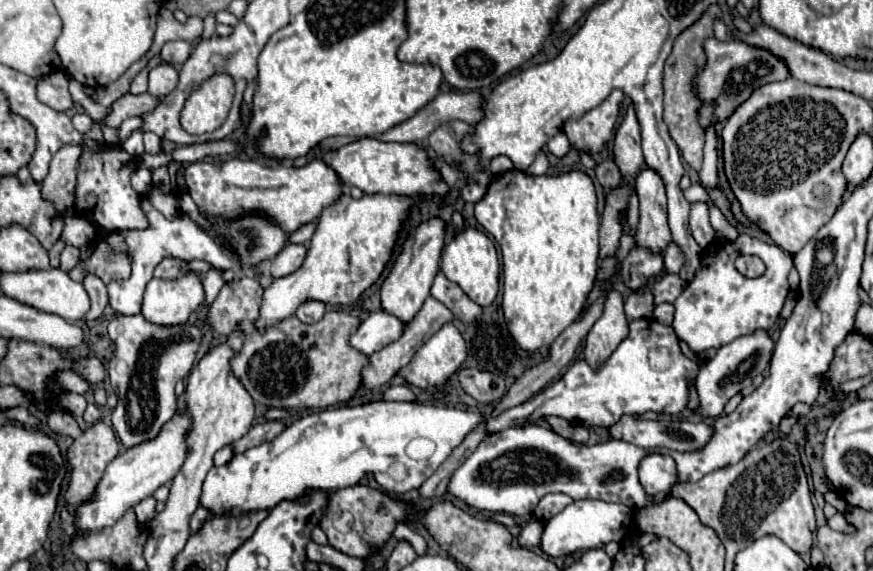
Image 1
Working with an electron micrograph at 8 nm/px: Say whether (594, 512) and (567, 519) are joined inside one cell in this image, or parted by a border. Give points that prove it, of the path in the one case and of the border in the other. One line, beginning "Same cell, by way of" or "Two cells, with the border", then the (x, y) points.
Same cell, by way of (580, 519)

